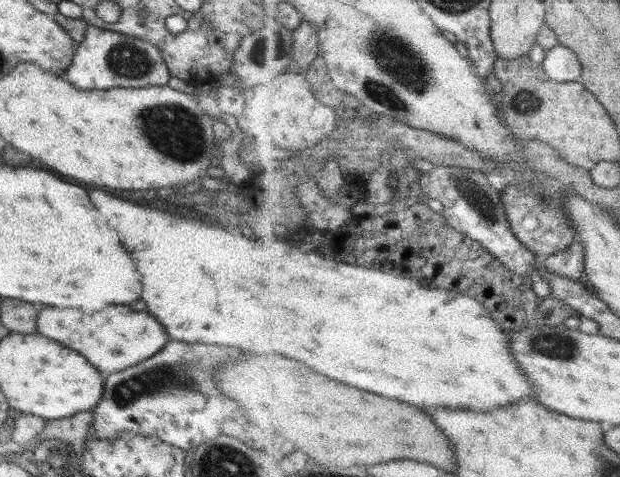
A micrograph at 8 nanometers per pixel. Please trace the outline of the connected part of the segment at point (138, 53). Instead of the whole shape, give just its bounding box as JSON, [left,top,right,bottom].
[66,23,171,91]

